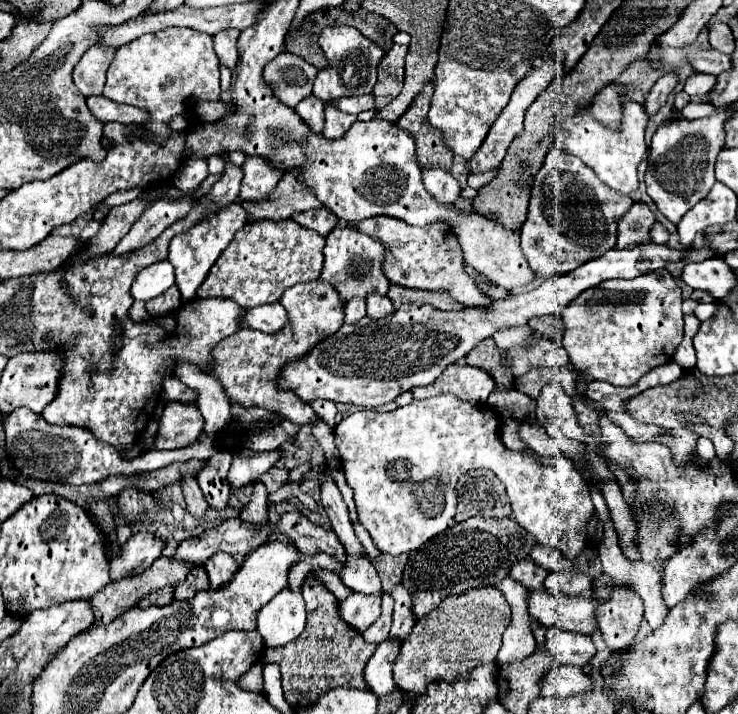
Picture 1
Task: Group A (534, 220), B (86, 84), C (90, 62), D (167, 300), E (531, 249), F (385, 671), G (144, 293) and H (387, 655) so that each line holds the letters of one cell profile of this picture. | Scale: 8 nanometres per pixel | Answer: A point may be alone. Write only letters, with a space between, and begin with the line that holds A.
A E
B C
D
F H
G

